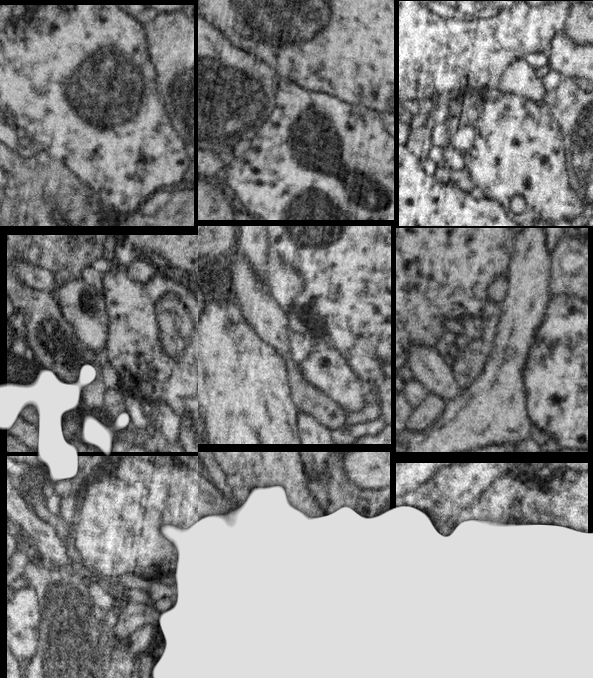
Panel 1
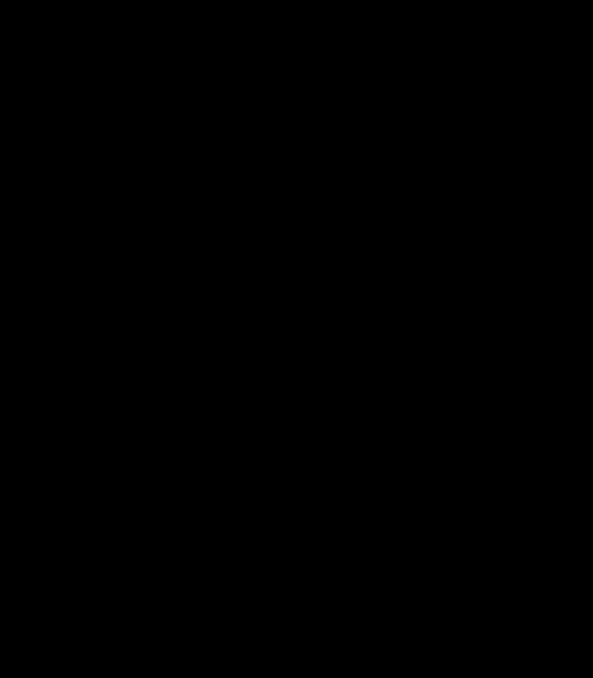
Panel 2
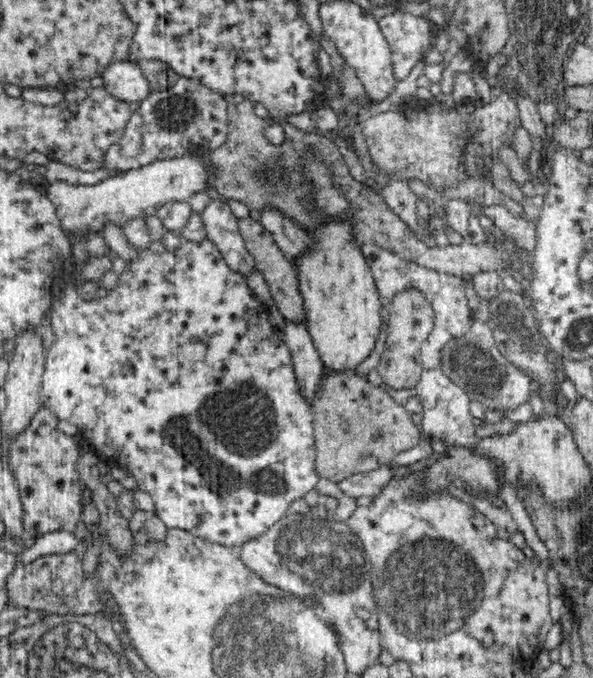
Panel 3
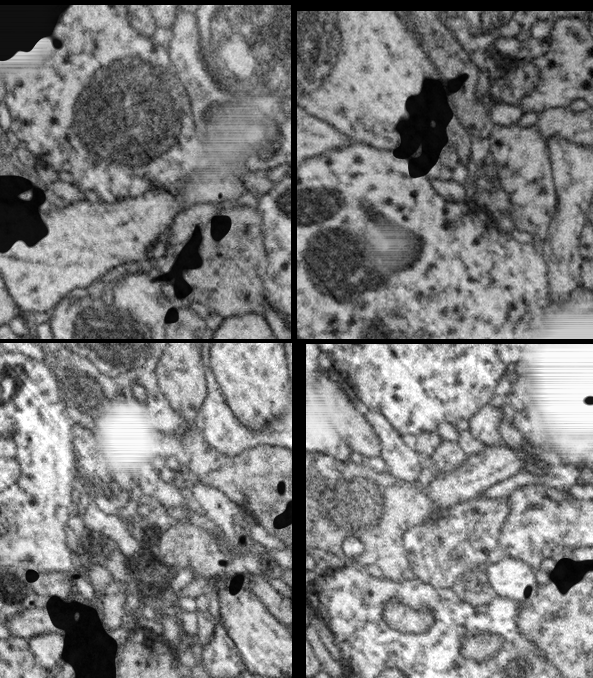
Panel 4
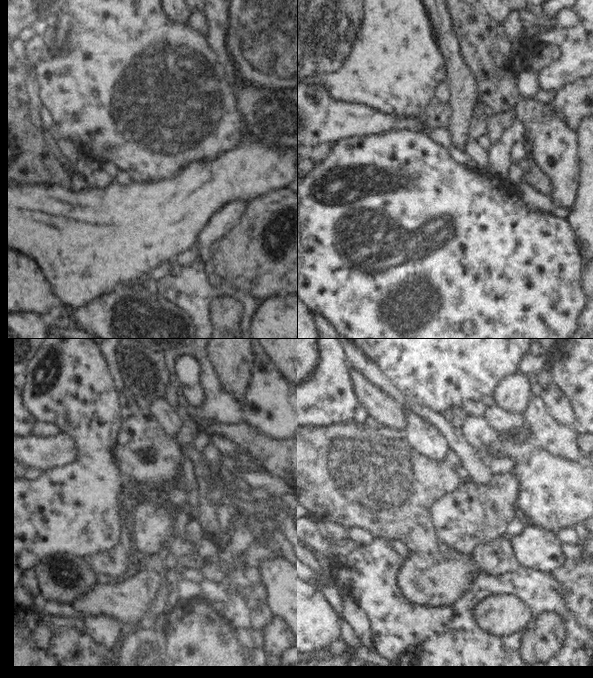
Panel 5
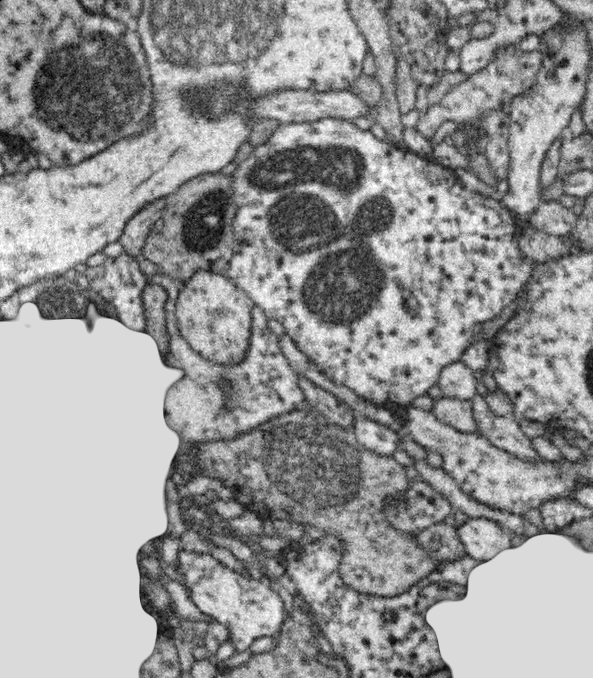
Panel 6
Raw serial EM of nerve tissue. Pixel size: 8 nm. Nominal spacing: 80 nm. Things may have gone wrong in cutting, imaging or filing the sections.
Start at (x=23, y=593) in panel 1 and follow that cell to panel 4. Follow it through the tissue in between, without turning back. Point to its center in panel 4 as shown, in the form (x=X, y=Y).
(x=49, y=651)

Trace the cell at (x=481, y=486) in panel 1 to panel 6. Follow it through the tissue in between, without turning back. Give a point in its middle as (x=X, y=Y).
(x=425, y=506)

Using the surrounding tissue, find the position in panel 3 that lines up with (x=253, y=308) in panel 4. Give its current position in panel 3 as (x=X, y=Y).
(x=329, y=378)

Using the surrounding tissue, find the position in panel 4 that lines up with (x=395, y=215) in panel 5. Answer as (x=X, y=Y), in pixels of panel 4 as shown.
(x=368, y=239)

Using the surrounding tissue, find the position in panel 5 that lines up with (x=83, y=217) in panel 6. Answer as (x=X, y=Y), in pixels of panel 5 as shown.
(x=158, y=229)

